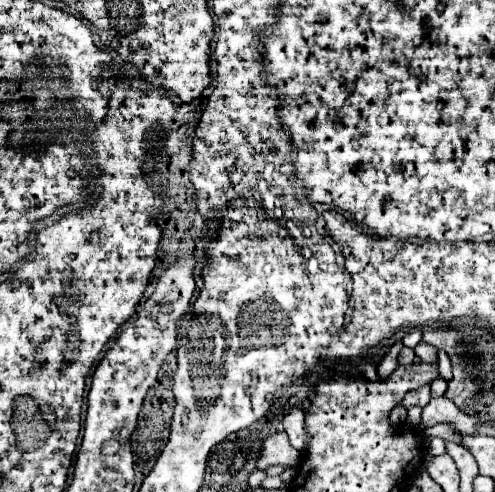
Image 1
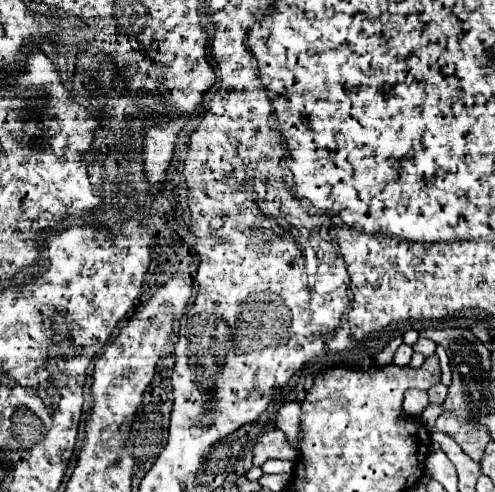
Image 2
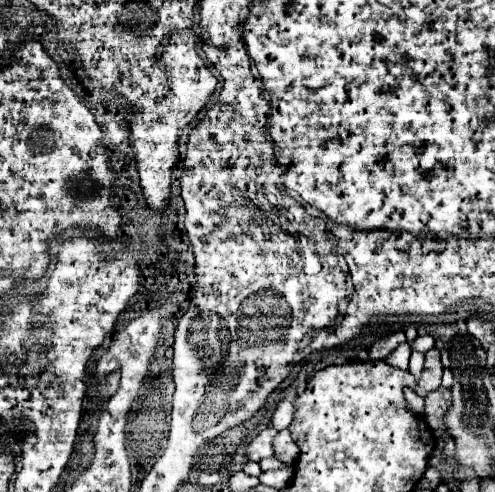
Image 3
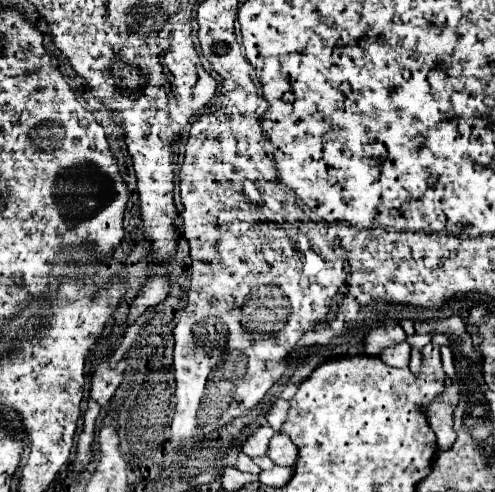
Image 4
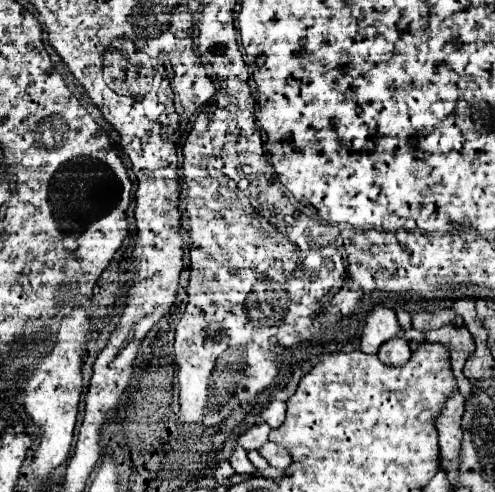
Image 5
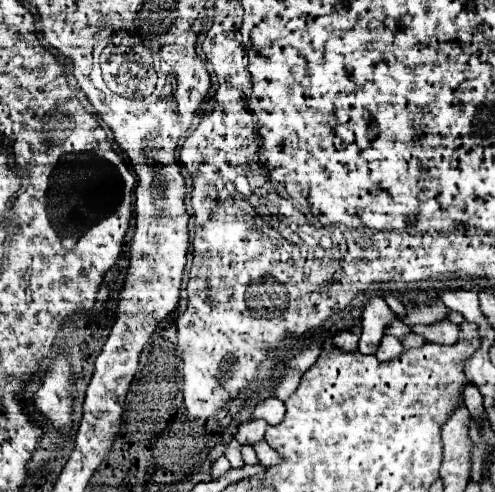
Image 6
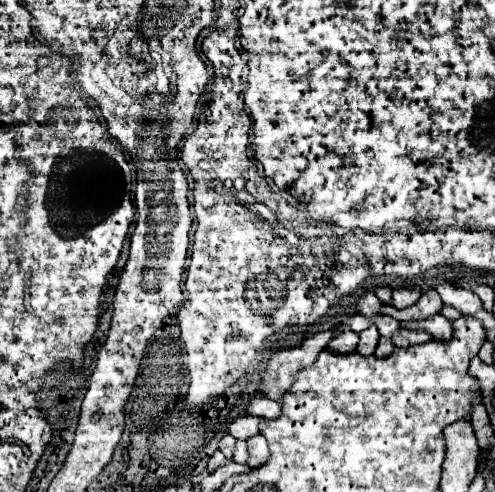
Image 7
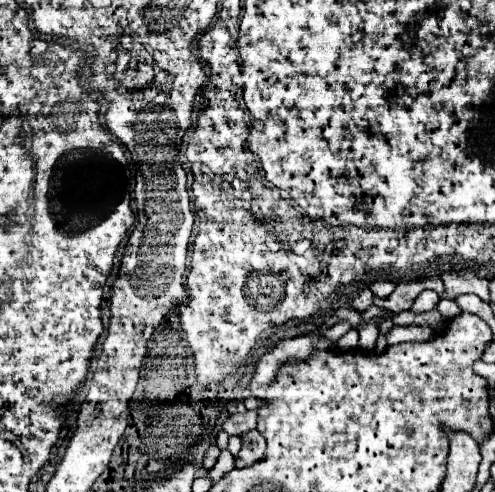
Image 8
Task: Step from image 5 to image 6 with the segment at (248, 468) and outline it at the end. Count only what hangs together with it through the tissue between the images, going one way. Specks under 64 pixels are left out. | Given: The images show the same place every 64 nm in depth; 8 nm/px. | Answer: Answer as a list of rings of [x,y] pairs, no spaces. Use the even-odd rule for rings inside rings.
[[[230,440],[228,450],[226,450],[226,458],[230,460],[232,468],[242,468],[242,466],[246,466],[246,462],[242,460],[242,446],[240,446],[236,440]]]

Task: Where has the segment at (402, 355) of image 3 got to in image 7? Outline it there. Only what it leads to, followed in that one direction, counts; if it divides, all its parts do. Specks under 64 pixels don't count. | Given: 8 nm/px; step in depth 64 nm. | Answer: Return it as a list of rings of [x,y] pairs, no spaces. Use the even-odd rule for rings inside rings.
[[[380,338],[380,342],[378,342],[378,348],[376,348],[376,358],[388,358],[392,352],[394,352],[394,342],[390,340],[390,338]]]

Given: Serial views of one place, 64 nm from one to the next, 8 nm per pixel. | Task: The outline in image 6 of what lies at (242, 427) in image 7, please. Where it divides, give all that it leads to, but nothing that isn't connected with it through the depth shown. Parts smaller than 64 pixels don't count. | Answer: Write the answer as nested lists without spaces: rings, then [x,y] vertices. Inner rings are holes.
[[[250,420],[250,422],[238,426],[234,438],[236,438],[240,444],[256,444],[256,442],[264,440],[266,428],[268,428],[268,424],[266,424],[264,420]]]

